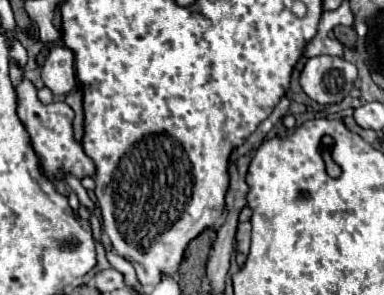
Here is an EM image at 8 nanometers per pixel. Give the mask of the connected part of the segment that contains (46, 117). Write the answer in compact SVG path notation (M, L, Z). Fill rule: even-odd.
M27 80L21 82L21 86L17 90L17 98L19 98L17 100L17 114L33 140L33 148L45 168L45 174L51 178L53 176L63 178L63 172L73 172L79 178L93 176L95 174L93 160L89 160L89 156L85 156L81 144L73 140L73 128L71 128L73 110L71 110L71 106L65 102L53 102L49 106L41 104L35 94L35 86Z

